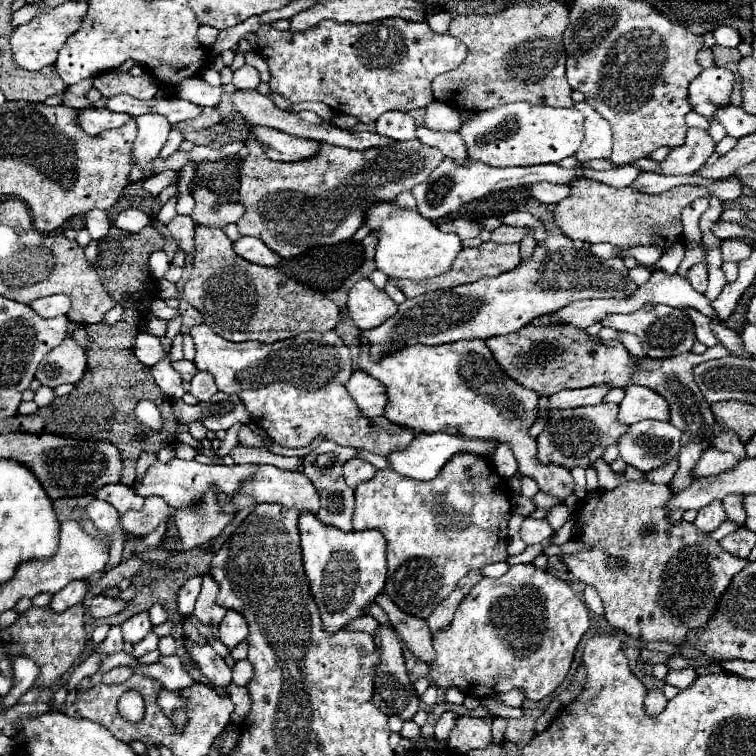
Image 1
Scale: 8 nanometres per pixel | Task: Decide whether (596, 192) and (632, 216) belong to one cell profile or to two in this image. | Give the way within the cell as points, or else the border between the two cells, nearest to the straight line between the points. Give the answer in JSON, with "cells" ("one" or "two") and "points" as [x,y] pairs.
{"cells":"one","points":[[609,195]]}

